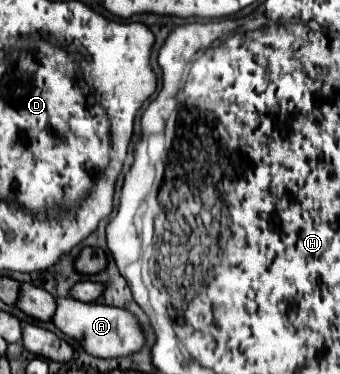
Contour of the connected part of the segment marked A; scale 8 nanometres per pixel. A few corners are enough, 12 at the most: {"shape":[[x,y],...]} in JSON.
{"shape":[[57,298],[51,322],[97,358],[143,346],[123,308]]}

